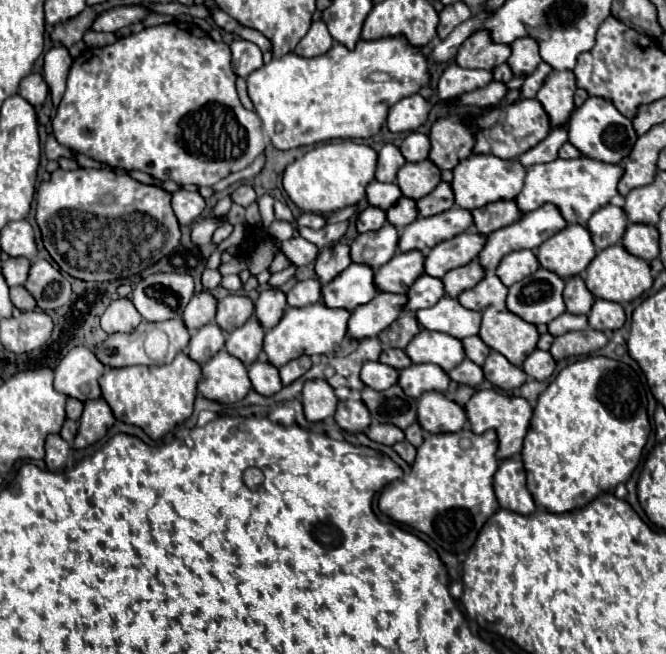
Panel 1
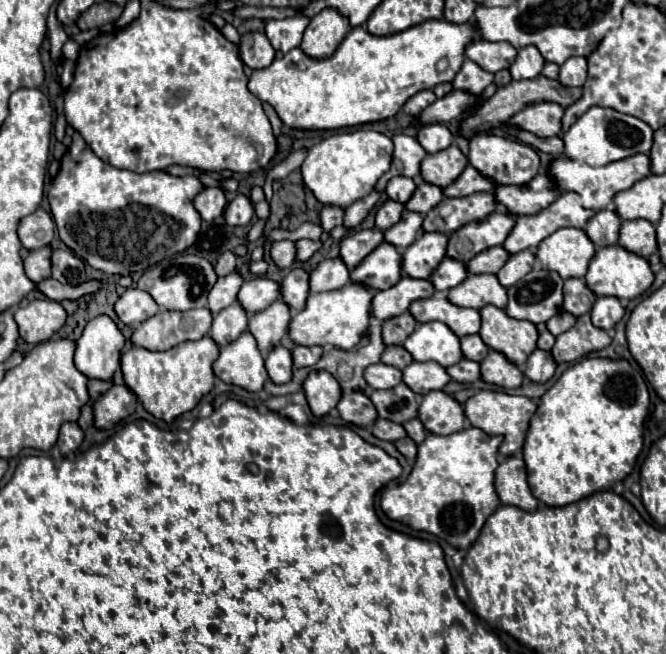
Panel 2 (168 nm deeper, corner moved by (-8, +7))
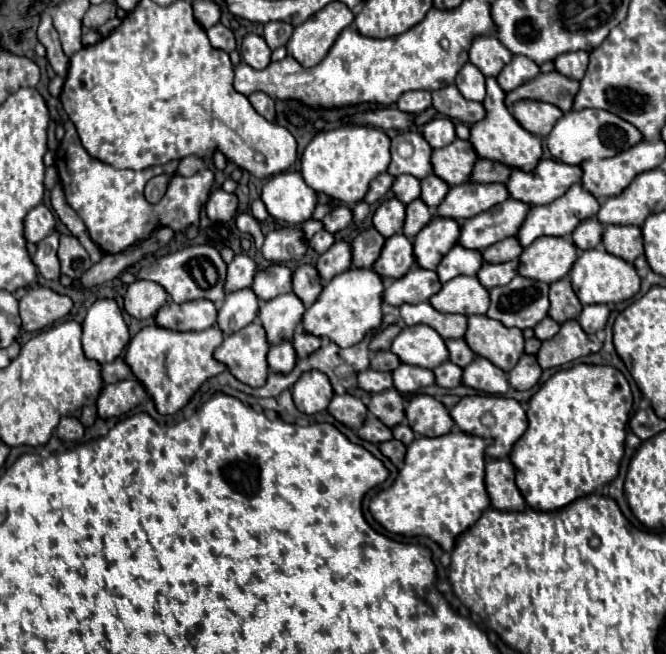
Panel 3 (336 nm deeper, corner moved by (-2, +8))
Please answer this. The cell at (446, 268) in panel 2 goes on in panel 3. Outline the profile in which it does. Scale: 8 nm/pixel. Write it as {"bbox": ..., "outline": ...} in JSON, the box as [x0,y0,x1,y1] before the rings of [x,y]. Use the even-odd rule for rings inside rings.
{"bbox":[437,246,483,284],"outline":[[[453,246],[445,256],[443,260],[439,262],[437,266],[437,276],[441,280],[441,284],[453,280],[455,276],[475,276],[477,270],[481,268],[483,264],[483,258],[481,258],[481,252],[477,250],[463,250],[461,246]]]}

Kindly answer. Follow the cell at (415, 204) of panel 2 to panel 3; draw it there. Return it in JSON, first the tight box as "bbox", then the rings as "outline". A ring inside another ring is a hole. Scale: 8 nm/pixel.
{"bbox":[421,174,449,212],"outline":[[[429,174],[427,178],[421,180],[421,200],[431,208],[431,212],[439,206],[439,202],[445,198],[447,192],[449,186],[435,174]]]}

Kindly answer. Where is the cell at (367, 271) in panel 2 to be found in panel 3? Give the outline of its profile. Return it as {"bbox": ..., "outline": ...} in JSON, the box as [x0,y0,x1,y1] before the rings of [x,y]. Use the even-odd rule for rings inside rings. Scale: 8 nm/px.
{"bbox":[373,234,415,280],"outline":[[[393,234],[385,240],[385,246],[379,258],[373,262],[373,272],[383,280],[401,278],[411,266],[415,258],[411,254],[411,240],[403,234]]]}

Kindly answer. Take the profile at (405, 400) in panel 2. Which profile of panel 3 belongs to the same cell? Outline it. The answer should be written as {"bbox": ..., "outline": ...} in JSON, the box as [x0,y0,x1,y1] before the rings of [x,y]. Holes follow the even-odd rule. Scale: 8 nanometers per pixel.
{"bbox":[367,388,405,428],"outline":[[[389,388],[387,392],[381,394],[371,394],[371,402],[367,408],[389,428],[405,420],[403,396],[395,388]]]}

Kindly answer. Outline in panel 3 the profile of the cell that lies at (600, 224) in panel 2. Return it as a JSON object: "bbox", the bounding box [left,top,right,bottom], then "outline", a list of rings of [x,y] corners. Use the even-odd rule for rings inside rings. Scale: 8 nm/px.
{"bbox":[571,216,603,250],"outline":[[[591,216],[587,220],[583,220],[571,234],[575,246],[579,246],[581,250],[589,250],[589,248],[597,248],[603,240],[603,224]]]}

